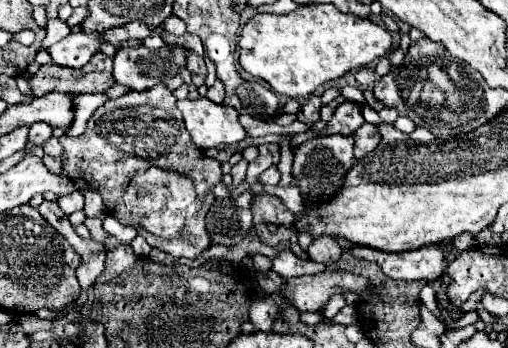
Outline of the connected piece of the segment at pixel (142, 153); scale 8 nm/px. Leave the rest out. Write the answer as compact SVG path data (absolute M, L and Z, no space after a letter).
M158 84L146 92L126 92L116 100L104 102L88 120L86 132L80 136L60 136L64 148L62 174L66 178L84 178L88 188L96 190L108 212L120 222L126 218L126 208L122 196L126 186L138 170L150 166L174 168L186 172L194 180L198 194L198 216L204 216L214 202L214 186L222 182L222 166L218 160L208 158L196 148L190 140L190 134L184 128L182 114L176 108L176 96L168 90L166 84Z

